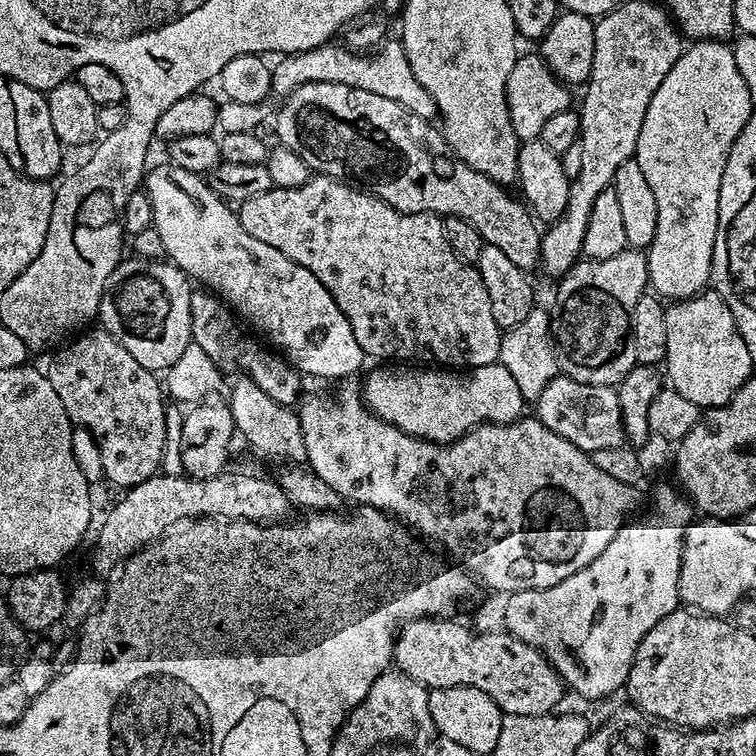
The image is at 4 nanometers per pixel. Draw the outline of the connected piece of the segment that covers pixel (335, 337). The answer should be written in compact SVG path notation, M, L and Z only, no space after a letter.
M161 162L145 178L142 188L154 206L152 227L158 230L162 243L166 245L165 257L197 285L219 296L241 321L249 325L252 323L261 332L259 335L273 349L279 350L297 372L305 377L321 376L324 380L340 380L359 370L360 363L366 360L366 354L358 346L358 338L354 338L354 330L350 330L350 322L346 322L346 314L338 302L334 302L330 290L326 290L326 286L322 286L322 282L318 282L318 278L314 278L306 266L298 266L286 258L286 254L274 250L274 246L266 246L266 242L258 242L258 238L246 234L246 230L242 230L239 215L233 209L232 212L228 209L231 207L220 199L203 175Z

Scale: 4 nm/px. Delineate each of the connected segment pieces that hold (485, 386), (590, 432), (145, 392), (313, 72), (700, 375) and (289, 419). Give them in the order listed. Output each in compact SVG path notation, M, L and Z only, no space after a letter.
M396 362L391 366L376 366L362 387L362 399L375 416L398 426L406 434L423 440L433 440L436 444L450 444L462 438L479 424L510 424L525 415L526 401L518 382L510 375L510 370L499 362L478 366L467 370L449 370L443 366L417 366L412 362Z
M557 374L534 401L534 408L535 415L546 427L566 438L566 442L574 442L574 446L583 452L590 454L594 450L607 450L609 446L625 443L620 393L615 387L594 386Z
M95 331L78 337L73 344L65 343L59 349L61 352L53 358L52 365L46 368L46 375L58 398L62 398L62 406L66 406L69 420L73 425L80 427L81 424L96 439L100 468L105 478L117 484L120 490L127 490L161 471L160 463L166 446L166 392L161 381L160 384L156 381L159 380L157 373L142 366L142 362L138 362L138 358L134 358L122 342L106 331Z
M385 41L371 54L363 54L345 45L338 45L329 42L322 47L315 47L314 50L283 55L279 59L281 61L277 65L274 64L272 68L271 95L286 98L294 88L305 85L307 82L338 82L339 85L369 90L372 94L398 102L411 113L418 114L423 120L430 122L437 117L437 104L429 91L422 88L421 83L414 76L401 41Z
M705 290L699 296L689 296L686 300L677 300L667 305L664 359L668 368L667 383L702 410L717 408L732 401L736 391L753 375L754 368L750 350L746 350L746 342L734 322L734 314L730 314L730 306L726 306L724 299L715 290Z
M246 375L232 388L232 397L227 397L227 404L232 411L236 423L236 431L260 455L268 460L284 460L280 462L306 461L306 442L302 442L302 426L299 415L289 405L274 402L258 382Z

